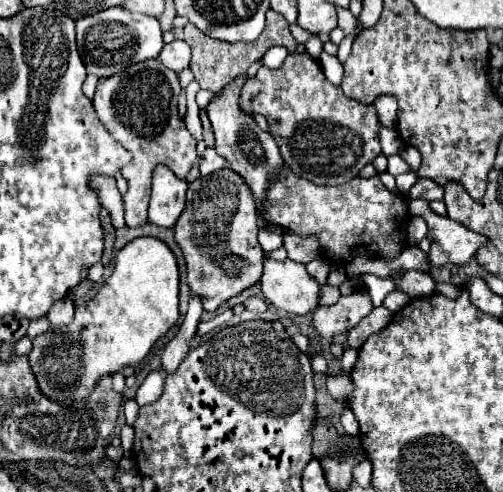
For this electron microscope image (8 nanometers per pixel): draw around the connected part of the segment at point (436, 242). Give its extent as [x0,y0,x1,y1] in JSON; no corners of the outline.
[409,201,485,263]

